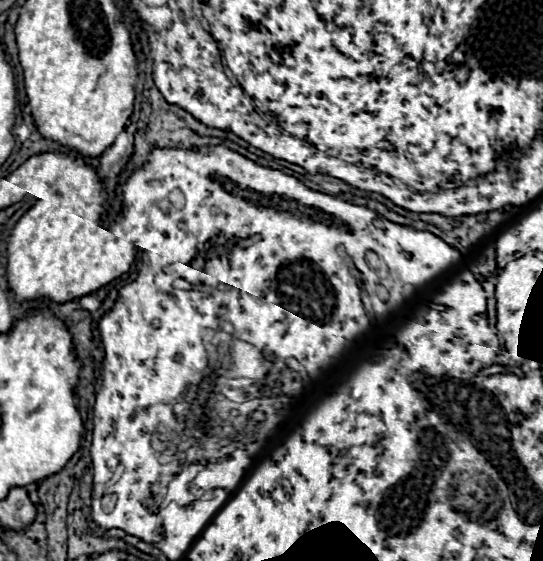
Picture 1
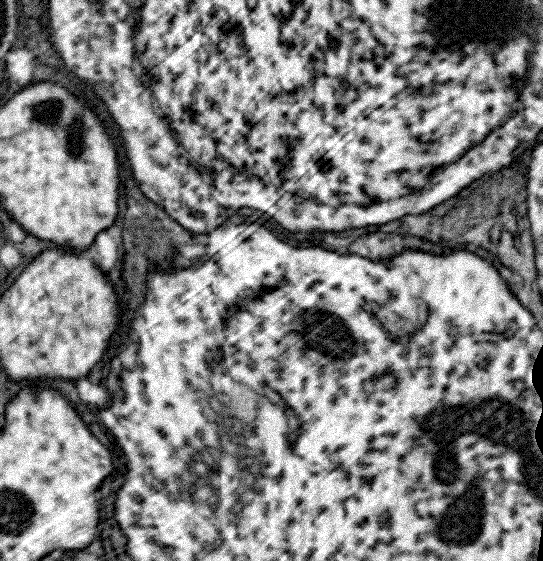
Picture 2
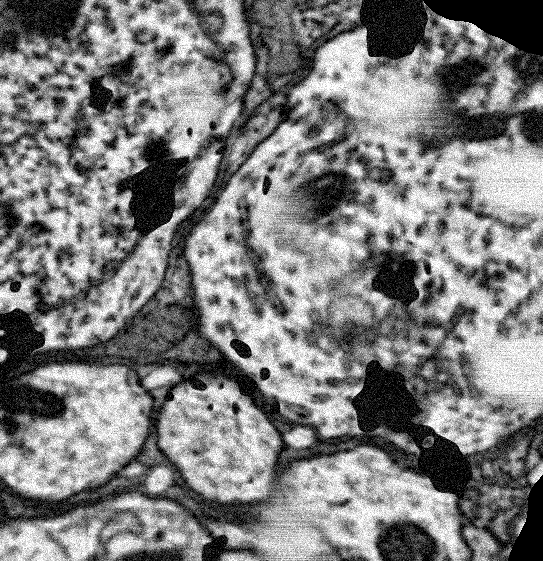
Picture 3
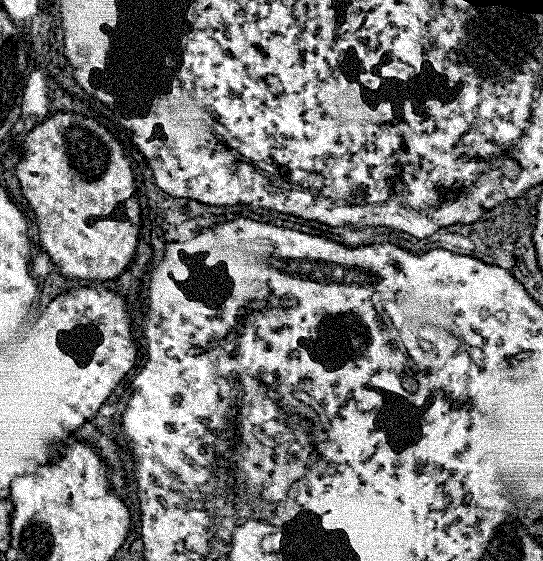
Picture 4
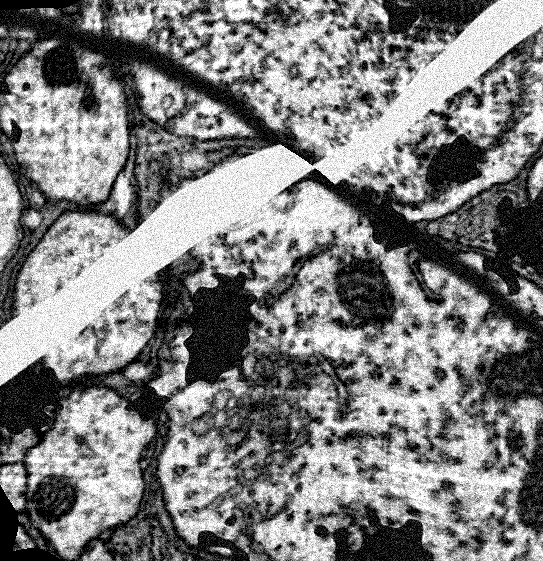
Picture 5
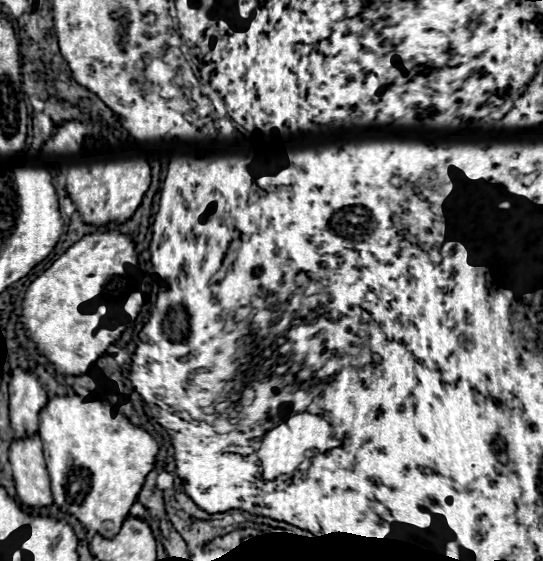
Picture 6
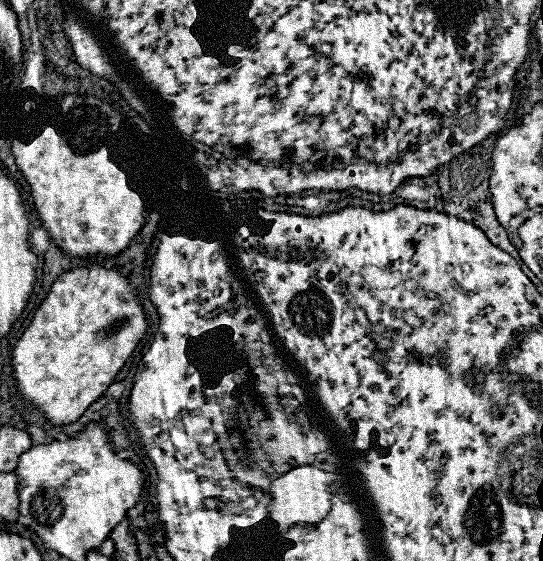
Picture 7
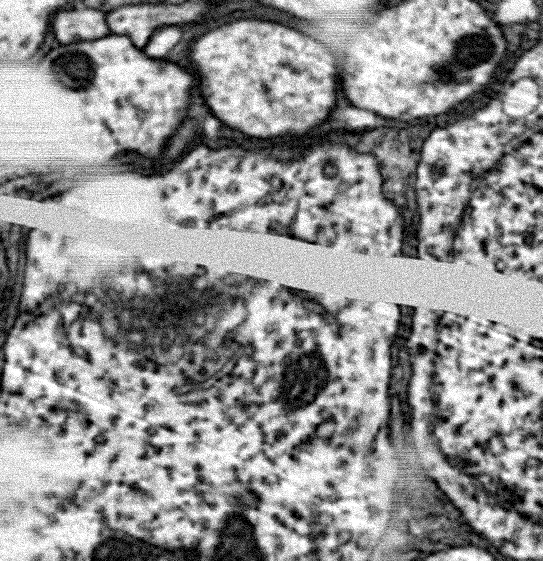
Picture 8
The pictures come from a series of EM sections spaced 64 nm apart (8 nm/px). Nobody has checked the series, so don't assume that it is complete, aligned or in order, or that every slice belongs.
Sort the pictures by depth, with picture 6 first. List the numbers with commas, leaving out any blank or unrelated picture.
6, 7, 4, 1, 8, 5, 2, 3

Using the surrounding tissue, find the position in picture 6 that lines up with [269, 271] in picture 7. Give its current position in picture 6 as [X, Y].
[303, 189]

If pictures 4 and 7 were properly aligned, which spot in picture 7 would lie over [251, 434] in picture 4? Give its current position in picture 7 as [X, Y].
[274, 395]

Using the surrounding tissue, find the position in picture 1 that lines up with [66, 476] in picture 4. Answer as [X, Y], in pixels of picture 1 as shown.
[23, 360]

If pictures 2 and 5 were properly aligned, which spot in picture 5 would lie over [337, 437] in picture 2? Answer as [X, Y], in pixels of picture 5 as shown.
[391, 403]

